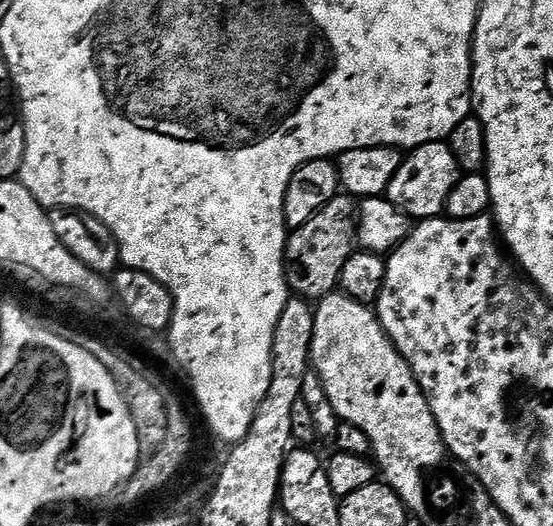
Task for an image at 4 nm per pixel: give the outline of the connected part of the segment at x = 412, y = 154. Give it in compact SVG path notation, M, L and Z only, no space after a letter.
M447 142L413 147L401 158L400 168L398 173L394 173L394 181L390 181L386 197L398 209L402 209L409 220L435 219L445 214L448 198L461 174L458 161Z

